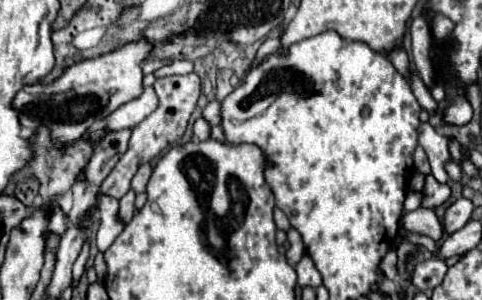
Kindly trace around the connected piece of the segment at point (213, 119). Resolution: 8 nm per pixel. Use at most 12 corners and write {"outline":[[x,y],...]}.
{"outline":[[217,101],[203,109],[203,119],[209,125],[221,123],[221,109]]}

